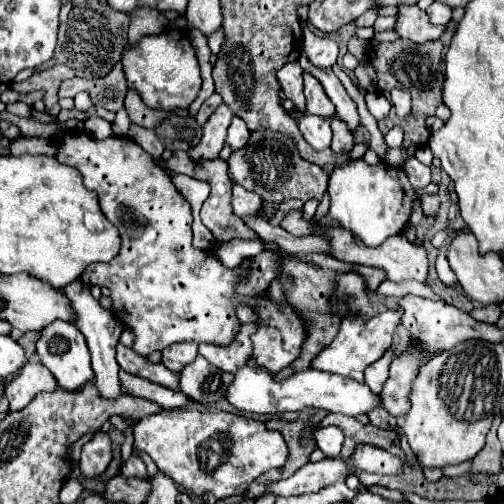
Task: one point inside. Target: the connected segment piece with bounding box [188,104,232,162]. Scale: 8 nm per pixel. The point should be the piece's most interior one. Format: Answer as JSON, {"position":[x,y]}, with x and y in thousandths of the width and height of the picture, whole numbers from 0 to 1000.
{"position":[425,258]}

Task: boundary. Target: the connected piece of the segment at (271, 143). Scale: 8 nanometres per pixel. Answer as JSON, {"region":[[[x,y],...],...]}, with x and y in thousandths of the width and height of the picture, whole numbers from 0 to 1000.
{"region":[[[532,258],[504,262],[492,278],[492,290],[472,302],[460,302],[452,333],[468,365],[496,381],[508,381],[520,397],[544,405],[556,405],[571,393],[595,393],[599,401],[619,393],[639,397],[639,385],[651,369],[651,345],[635,329],[599,317],[575,274]]]}

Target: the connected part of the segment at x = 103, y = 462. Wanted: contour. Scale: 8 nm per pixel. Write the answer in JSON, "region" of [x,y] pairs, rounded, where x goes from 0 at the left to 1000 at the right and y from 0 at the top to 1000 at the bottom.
{"region":[[[190,857],[187,869],[163,889],[163,905],[155,913],[159,944],[163,948],[190,948],[206,940],[222,913],[222,889],[218,889],[218,865],[206,857]]]}

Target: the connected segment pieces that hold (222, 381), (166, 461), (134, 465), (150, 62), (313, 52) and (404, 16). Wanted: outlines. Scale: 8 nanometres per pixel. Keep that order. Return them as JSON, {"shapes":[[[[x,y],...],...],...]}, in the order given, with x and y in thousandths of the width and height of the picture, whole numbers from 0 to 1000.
{"shapes":[[[[389,706],[389,714],[357,738],[357,774],[385,798],[425,802],[444,790],[460,750],[460,742],[413,722],[405,706]]],[[[321,813],[298,829],[282,829],[274,837],[266,837],[266,897],[290,897],[313,925],[313,933],[325,940],[325,944],[337,944],[349,960],[373,968],[385,984],[397,984],[405,976],[421,976],[433,992],[437,988],[452,988],[452,984],[464,984],[464,980],[484,980],[484,972],[492,968],[492,960],[512,948],[516,940],[524,940],[528,933],[540,933],[540,929],[560,929],[567,909],[571,909],[571,885],[560,869],[556,857],[536,857],[532,849],[524,849],[520,837],[512,833],[488,833],[480,825],[464,825],[464,821],[448,821],[448,817],[393,817],[393,813]]],[[[262,901],[254,913],[246,913],[242,944],[250,944],[250,948],[258,948],[258,944],[290,948],[290,925],[286,925],[286,917],[282,917],[282,909],[274,901]]],[[[329,60],[321,67],[286,71],[262,91],[250,87],[242,107],[242,135],[254,163],[254,179],[270,179],[294,214],[369,218],[397,183],[397,135],[369,60]]],[[[607,52],[599,56],[599,67],[599,107],[615,119],[615,127],[627,135],[659,135],[671,115],[671,91],[655,75],[623,71]]],[[[794,8],[794,28],[786,40],[786,60],[798,75],[810,75],[817,83],[841,87],[845,79],[869,79],[885,52],[861,52],[849,40],[849,28],[833,20],[829,12]]]]}

